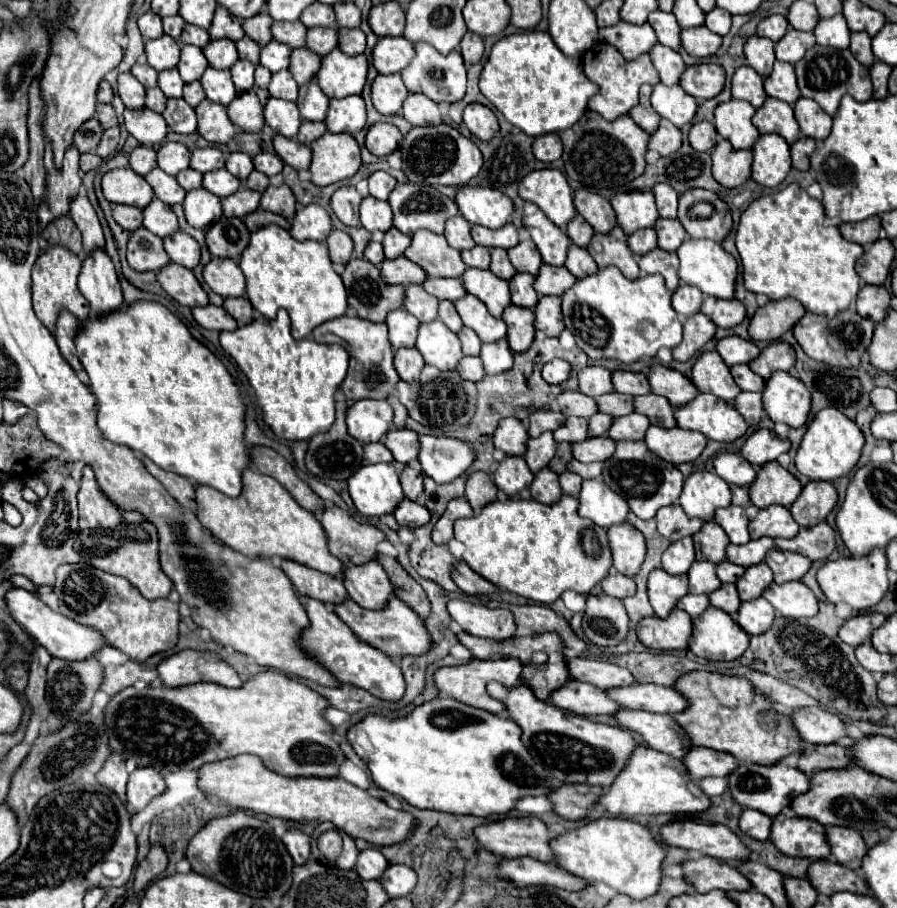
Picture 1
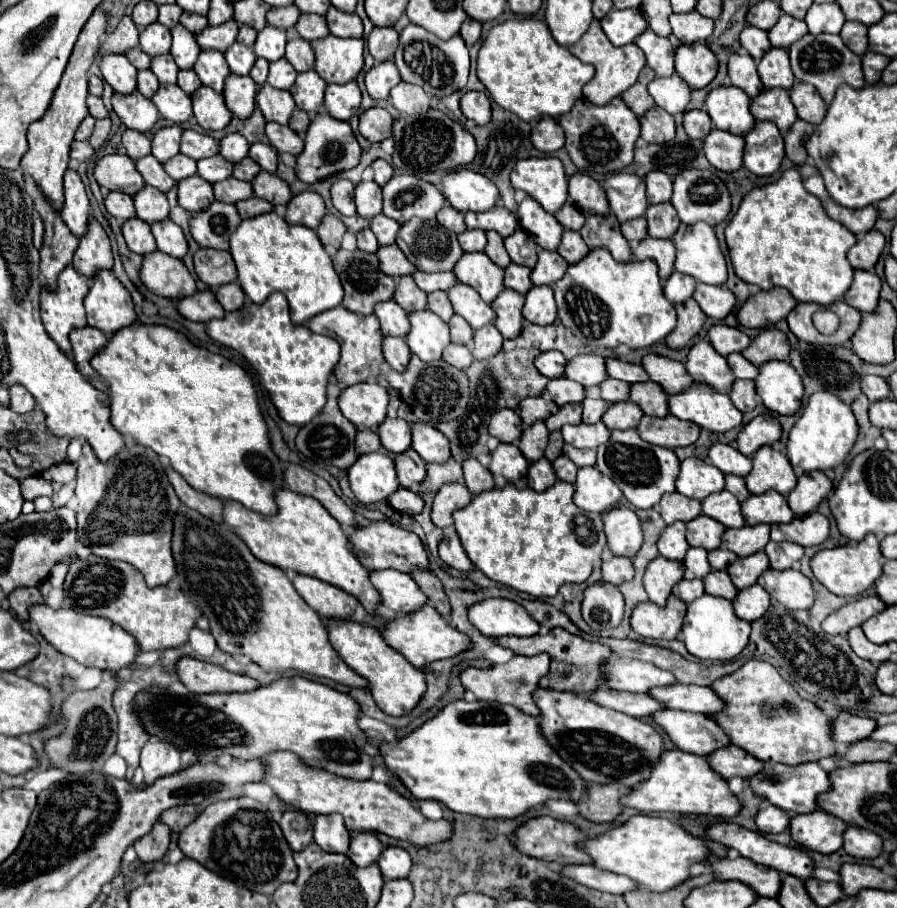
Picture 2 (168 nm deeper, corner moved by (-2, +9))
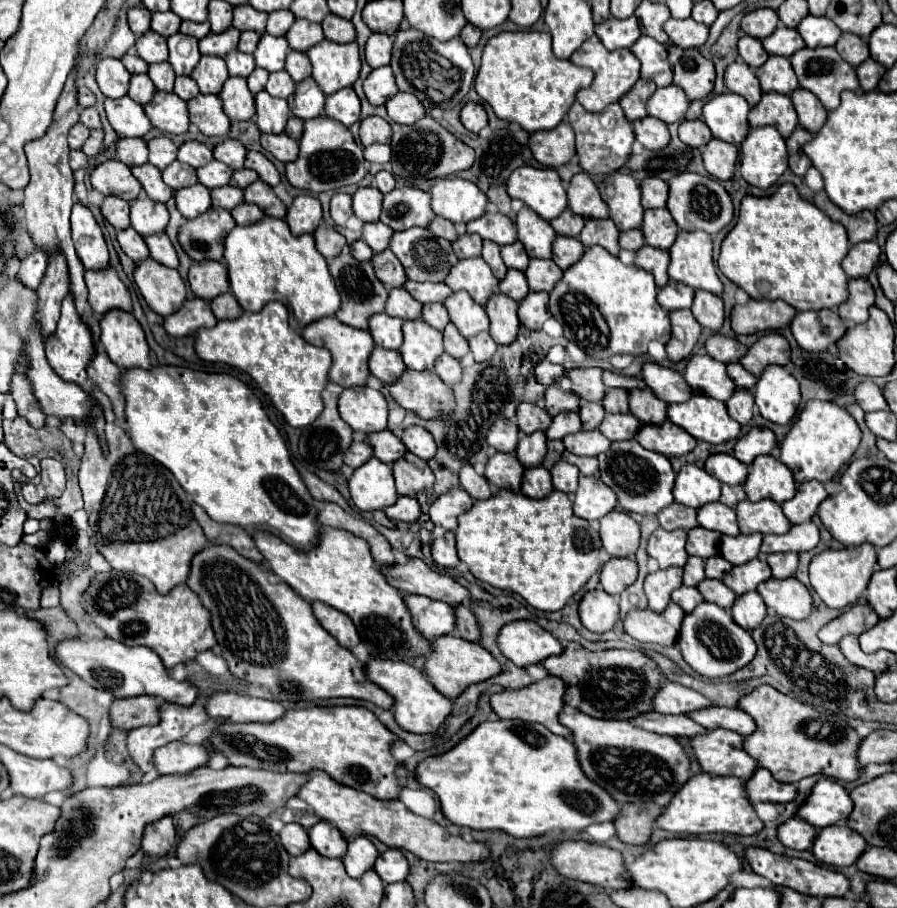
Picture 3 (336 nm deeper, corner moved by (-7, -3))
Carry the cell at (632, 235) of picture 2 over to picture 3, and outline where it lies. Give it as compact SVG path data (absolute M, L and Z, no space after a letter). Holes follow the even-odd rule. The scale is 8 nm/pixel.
M626 230L620 234L620 248L624 250L640 250L644 246L644 234L642 230Z

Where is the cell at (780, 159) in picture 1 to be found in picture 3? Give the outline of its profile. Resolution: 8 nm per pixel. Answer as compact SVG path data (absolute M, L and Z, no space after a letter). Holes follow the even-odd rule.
M752 128L740 144L738 170L756 188L770 188L788 168L786 142L774 128Z

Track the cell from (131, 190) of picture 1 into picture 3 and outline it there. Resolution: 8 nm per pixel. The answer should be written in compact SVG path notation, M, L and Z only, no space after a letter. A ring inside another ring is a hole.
M108 160L96 166L90 176L90 182L104 196L120 196L128 202L136 200L142 192L142 186L138 184L138 180L134 180L130 168L118 160Z

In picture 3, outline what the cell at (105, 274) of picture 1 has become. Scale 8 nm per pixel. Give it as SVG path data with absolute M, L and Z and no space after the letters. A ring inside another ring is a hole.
M114 308L100 318L100 348L118 368L150 368L148 344L142 326L132 312Z

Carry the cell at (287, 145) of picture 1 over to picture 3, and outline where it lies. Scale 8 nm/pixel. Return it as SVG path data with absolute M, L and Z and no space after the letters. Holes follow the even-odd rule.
M262 134L262 146L280 162L288 164L298 158L298 142L288 134Z

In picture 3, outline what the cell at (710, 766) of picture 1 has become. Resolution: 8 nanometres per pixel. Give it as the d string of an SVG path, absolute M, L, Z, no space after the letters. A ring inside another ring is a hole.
M756 768L748 780L744 780L744 790L752 804L756 802L790 802L796 796L792 784L782 784L766 768Z

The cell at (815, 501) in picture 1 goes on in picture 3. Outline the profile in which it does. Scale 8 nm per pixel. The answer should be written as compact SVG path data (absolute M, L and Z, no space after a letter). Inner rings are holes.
M808 480L808 482L800 482L796 486L796 496L792 500L786 500L782 504L782 510L786 514L786 518L792 524L802 524L808 522L818 506L828 498L830 494L826 492L826 488L818 482L818 480Z

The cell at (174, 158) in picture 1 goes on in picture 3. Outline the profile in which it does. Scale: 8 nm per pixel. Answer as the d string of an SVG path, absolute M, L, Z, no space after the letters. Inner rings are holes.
M160 136L160 138L152 138L148 142L148 150L150 150L150 158L148 158L150 164L164 170L168 164L172 164L176 160L178 146L170 138Z

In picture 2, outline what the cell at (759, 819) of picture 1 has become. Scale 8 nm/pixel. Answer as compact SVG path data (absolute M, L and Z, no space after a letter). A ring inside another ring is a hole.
M771 804L765 806L755 818L757 828L761 832L773 832L773 834L785 832L789 828L789 820L791 820L791 816L785 810L781 810L777 806L771 806Z

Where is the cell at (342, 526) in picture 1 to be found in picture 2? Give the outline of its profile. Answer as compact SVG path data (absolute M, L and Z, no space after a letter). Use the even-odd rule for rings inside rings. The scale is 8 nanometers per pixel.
M371 522L369 526L361 526L361 528L353 528L349 530L349 540L351 540L351 548L357 554L357 558L361 560L361 564L369 570L397 570L397 572L405 572L411 574L413 570L431 570L429 560L427 560L427 552L419 540L417 534L403 530L397 524L391 522Z

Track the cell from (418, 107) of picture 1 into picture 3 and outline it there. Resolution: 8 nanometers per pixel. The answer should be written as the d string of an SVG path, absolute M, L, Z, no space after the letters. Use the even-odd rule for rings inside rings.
M398 92L394 98L386 102L388 116L398 124L414 124L422 116L426 116L426 108L416 96L410 96L406 92Z

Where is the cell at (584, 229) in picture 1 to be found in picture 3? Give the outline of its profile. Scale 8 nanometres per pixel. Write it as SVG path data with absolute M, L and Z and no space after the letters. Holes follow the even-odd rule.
M564 210L558 218L554 218L552 222L552 228L562 234L562 236L580 236L582 228L584 228L584 218L582 216L576 216L574 212L570 210Z

